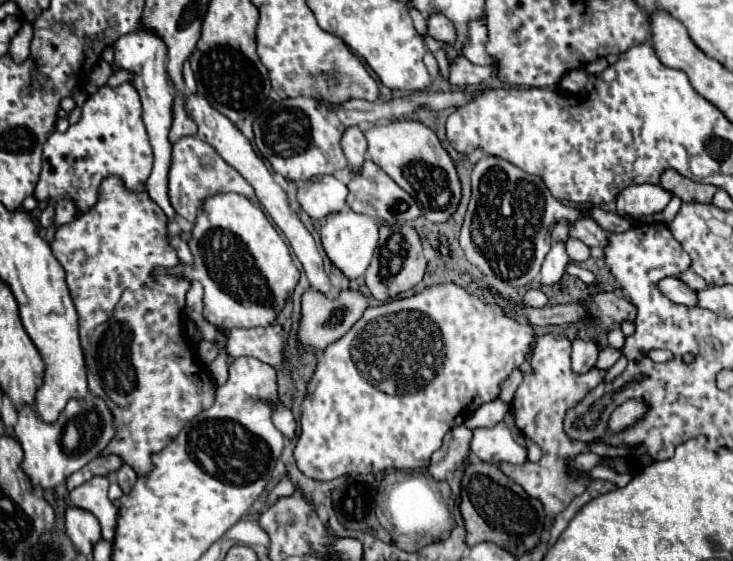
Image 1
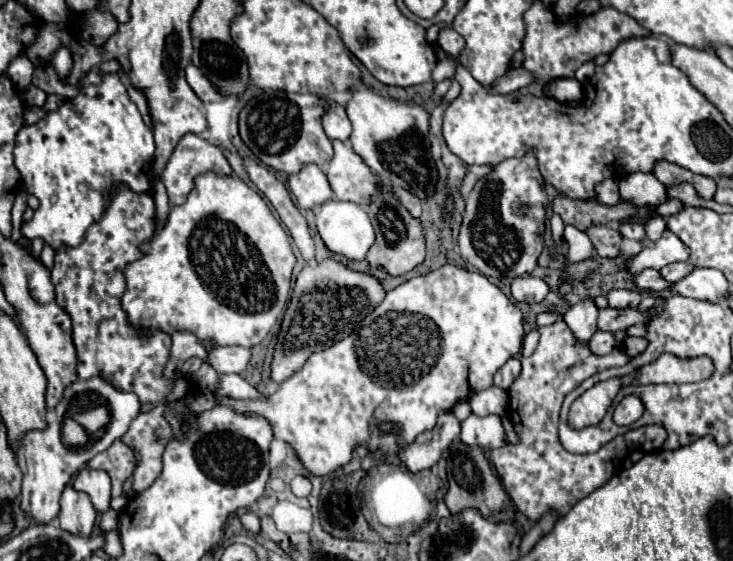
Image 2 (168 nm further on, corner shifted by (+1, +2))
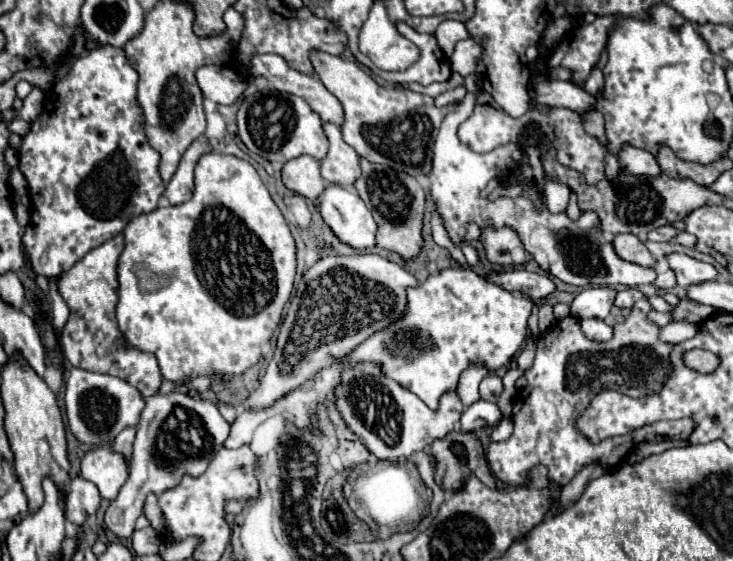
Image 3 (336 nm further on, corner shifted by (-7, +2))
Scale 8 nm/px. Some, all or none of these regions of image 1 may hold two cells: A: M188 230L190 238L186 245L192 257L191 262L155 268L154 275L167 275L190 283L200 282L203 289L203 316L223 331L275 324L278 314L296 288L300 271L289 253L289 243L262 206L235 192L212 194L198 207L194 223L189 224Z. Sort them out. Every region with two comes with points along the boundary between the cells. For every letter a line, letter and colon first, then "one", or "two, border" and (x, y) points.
A: one

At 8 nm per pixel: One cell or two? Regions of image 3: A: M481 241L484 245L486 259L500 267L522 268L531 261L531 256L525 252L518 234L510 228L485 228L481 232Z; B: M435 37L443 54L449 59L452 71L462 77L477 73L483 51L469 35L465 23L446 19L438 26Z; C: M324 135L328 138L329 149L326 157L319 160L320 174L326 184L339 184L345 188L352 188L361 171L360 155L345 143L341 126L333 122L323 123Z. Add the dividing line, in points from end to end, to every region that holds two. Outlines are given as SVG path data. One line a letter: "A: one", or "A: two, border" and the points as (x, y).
A: one
B: two, border (471, 37), (462, 39), (454, 47), (449, 58)
C: one

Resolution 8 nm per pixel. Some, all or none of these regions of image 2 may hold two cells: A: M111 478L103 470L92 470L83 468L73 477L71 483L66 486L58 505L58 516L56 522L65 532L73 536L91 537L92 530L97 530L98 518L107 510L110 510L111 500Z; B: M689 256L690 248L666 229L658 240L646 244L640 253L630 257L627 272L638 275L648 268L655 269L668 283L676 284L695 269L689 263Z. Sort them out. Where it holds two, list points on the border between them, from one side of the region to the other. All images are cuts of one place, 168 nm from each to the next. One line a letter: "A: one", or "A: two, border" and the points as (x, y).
A: two, border (70, 485), (79, 491), (83, 491), (89, 497), (91, 505), (98, 516)
B: two, border (688, 261), (674, 261), (664, 265), (660, 270)

